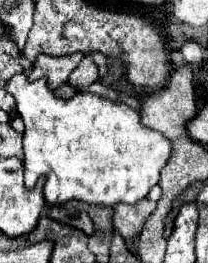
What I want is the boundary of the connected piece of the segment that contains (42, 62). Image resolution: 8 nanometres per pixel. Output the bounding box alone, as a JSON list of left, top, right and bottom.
[29,53,83,91]

